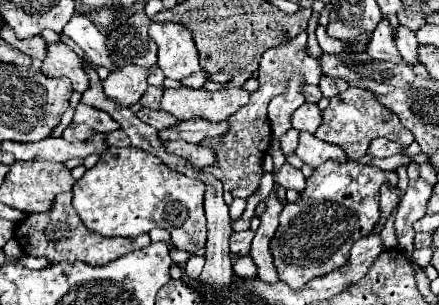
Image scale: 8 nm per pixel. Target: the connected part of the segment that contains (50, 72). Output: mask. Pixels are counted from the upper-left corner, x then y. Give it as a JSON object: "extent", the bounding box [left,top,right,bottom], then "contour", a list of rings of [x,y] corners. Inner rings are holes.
{"extent":[41,43,89,93],"contour":[[[47,43],[47,57],[41,63],[41,73],[47,77],[67,77],[73,89],[83,93],[89,87],[89,77],[85,75],[79,55],[71,51],[65,43]]]}

